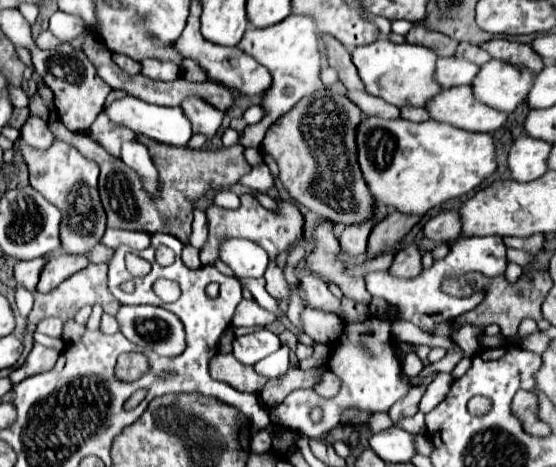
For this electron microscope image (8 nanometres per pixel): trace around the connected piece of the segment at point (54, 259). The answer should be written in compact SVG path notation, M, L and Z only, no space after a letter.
M67 253L47 255L47 265L43 267L37 291L39 293L49 293L61 281L65 281L73 273L85 269L87 265L91 265L91 261L89 261L87 255L67 255Z

